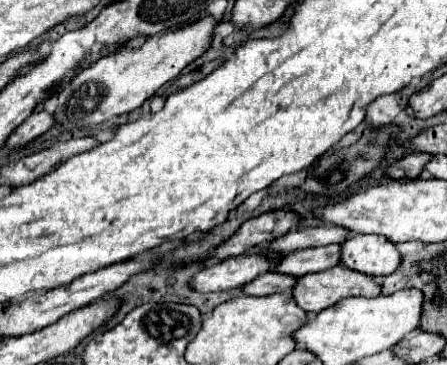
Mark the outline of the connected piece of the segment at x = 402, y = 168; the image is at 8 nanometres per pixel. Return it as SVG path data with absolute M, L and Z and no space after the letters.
M413 151L411 155L393 163L387 169L387 177L391 177L391 179L417 179L429 161L431 161L429 153Z

